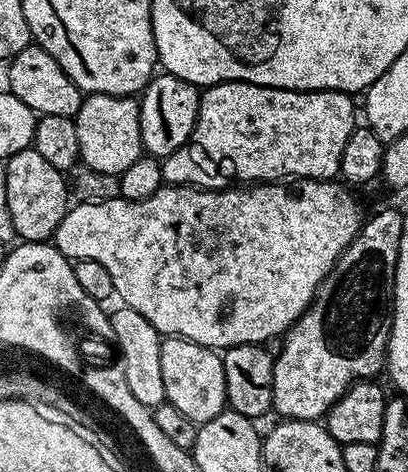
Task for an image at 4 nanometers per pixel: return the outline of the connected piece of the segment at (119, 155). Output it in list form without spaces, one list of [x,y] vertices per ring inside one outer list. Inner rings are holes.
[[[86,94],[81,101],[79,113],[75,116],[79,129],[80,162],[91,169],[99,169],[99,173],[111,173],[120,176],[135,161],[142,158],[141,130],[139,129],[140,102],[127,95],[91,95]]]

